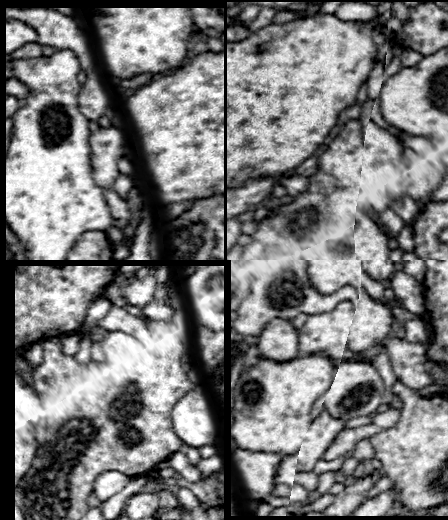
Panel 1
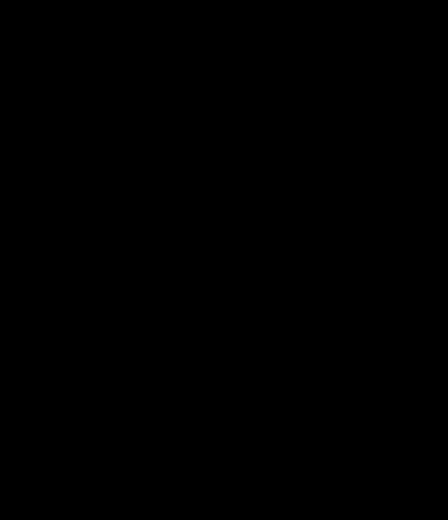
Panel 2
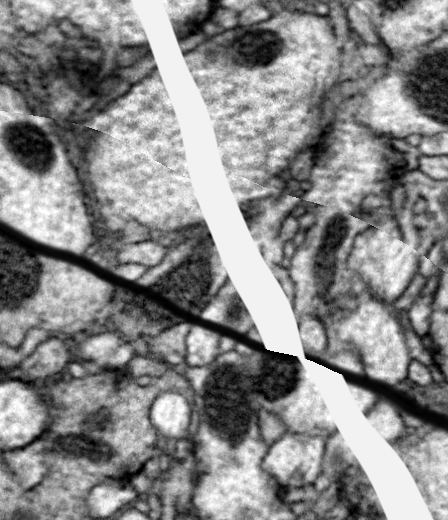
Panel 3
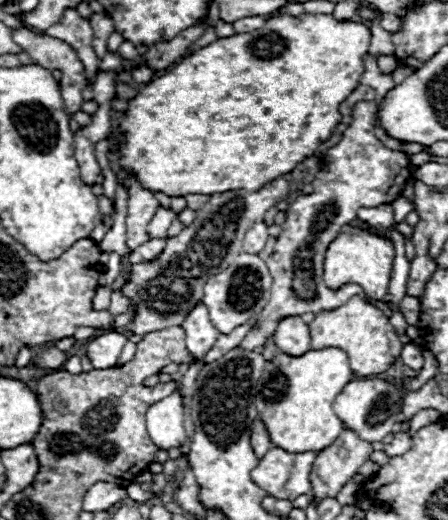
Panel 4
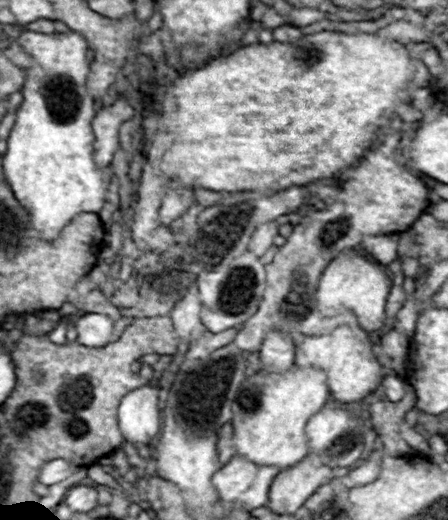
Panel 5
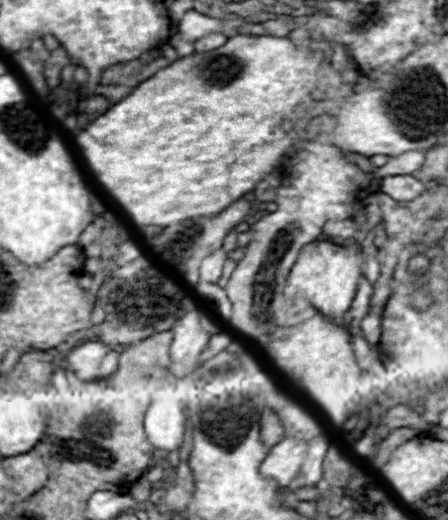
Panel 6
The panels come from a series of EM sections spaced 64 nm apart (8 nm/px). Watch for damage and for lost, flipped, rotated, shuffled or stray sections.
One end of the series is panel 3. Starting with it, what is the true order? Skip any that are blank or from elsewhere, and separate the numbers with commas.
3, 6, 4, 5, 1

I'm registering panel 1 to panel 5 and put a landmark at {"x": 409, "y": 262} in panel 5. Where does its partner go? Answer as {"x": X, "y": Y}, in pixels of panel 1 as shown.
{"x": 404, "y": 206}

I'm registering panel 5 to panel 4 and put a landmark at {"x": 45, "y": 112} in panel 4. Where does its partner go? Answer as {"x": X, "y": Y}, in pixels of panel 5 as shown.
{"x": 73, "y": 83}

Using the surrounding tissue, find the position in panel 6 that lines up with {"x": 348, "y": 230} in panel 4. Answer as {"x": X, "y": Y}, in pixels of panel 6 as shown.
{"x": 312, "y": 249}

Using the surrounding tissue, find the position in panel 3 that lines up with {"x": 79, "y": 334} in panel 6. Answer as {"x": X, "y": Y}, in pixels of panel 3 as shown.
{"x": 98, "y": 323}

